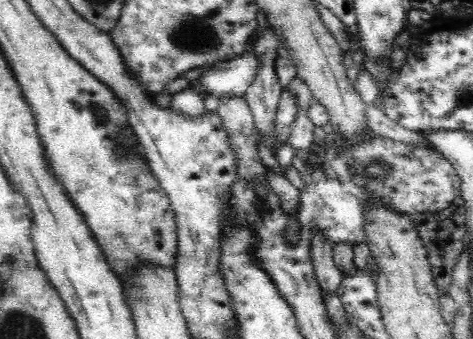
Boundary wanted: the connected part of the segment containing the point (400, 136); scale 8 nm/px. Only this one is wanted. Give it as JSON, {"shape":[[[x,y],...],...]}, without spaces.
{"shape":[[[365,104],[364,114],[368,123],[368,129],[372,133],[391,138],[393,141],[405,144],[415,144],[424,148],[433,148],[432,143],[423,137],[419,132],[404,128],[401,124],[389,119],[382,108],[377,108],[375,104]]]}

